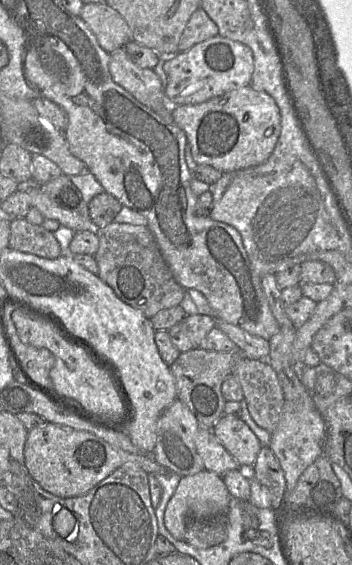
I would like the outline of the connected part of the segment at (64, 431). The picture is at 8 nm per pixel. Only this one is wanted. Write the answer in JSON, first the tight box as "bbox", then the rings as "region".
{"bbox":[24,423,170,498],"region":[[[46,423],[28,431],[24,458],[30,475],[40,487],[60,498],[85,495],[125,464],[135,464],[147,474],[170,473],[168,469],[155,462],[152,455],[128,453],[87,431],[53,423]]]}

